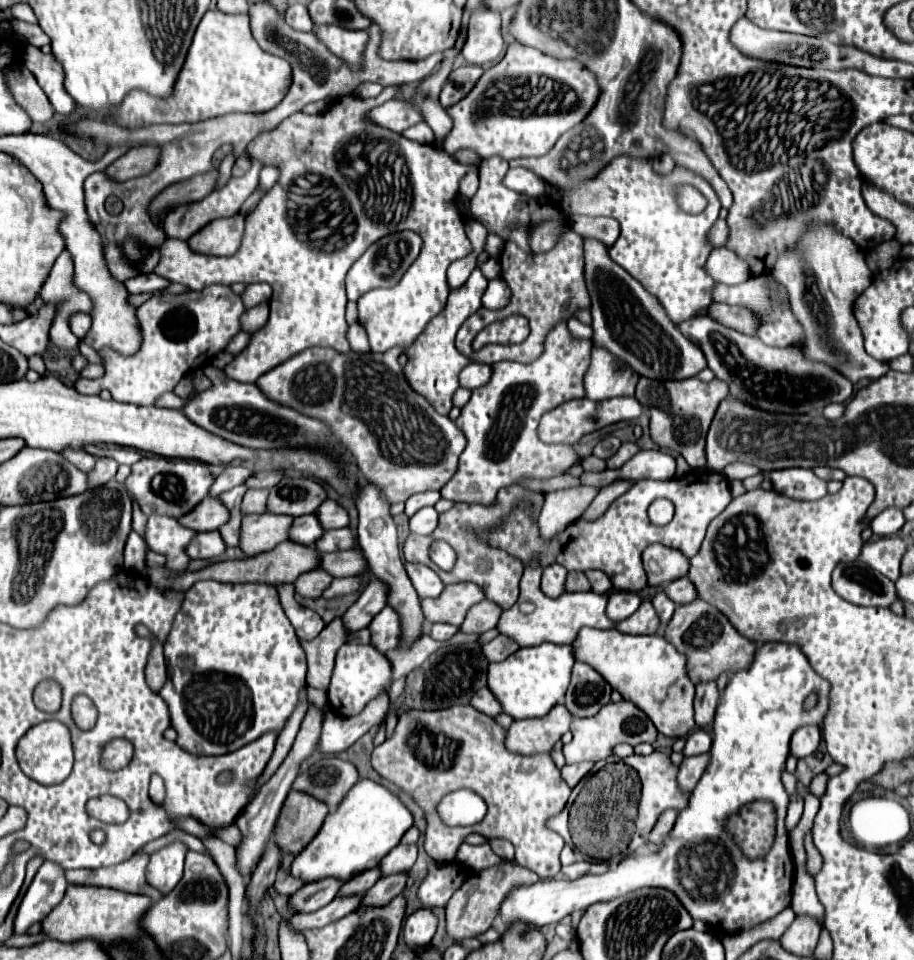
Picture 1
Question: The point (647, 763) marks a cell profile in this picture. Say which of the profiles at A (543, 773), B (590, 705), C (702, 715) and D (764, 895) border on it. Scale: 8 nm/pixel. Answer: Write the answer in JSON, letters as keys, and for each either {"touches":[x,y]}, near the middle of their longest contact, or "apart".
{"A":"apart","B":"apart","C":"apart","D":{"touches":[685,804]}}

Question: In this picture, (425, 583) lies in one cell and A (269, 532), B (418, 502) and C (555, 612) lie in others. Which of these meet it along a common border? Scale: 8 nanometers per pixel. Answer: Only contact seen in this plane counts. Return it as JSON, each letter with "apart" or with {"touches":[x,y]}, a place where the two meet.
{"A":"apart","B":"apart","C":"apart"}

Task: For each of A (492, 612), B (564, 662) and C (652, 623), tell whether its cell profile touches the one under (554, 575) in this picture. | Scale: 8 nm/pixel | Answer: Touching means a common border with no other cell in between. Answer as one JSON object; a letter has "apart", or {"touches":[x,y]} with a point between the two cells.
{"A":"apart","B":"apart","C":"apart"}

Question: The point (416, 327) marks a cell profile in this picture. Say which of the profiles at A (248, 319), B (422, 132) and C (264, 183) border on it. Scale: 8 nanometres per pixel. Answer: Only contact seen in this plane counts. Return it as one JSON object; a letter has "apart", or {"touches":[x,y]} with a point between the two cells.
{"A":{"touches":[265,322]},"B":{"touches":[415,140]},"C":{"touches":[278,177]}}

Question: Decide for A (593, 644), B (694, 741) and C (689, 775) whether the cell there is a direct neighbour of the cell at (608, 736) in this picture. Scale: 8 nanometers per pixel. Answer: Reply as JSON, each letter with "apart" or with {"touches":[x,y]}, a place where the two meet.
{"A":{"touches":[644,712]},"B":"apart","C":"apart"}

